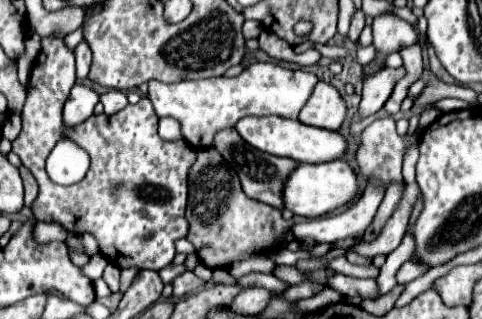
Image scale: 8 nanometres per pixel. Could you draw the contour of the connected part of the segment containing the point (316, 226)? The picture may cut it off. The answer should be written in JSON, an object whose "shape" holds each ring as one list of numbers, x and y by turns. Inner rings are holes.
{"shape":[[370,180,356,203,346,207,338,215,328,215,322,219,295,224,292,228,294,237,310,237,320,243,364,235,384,197,385,190,383,185,374,186,374,181]]}

